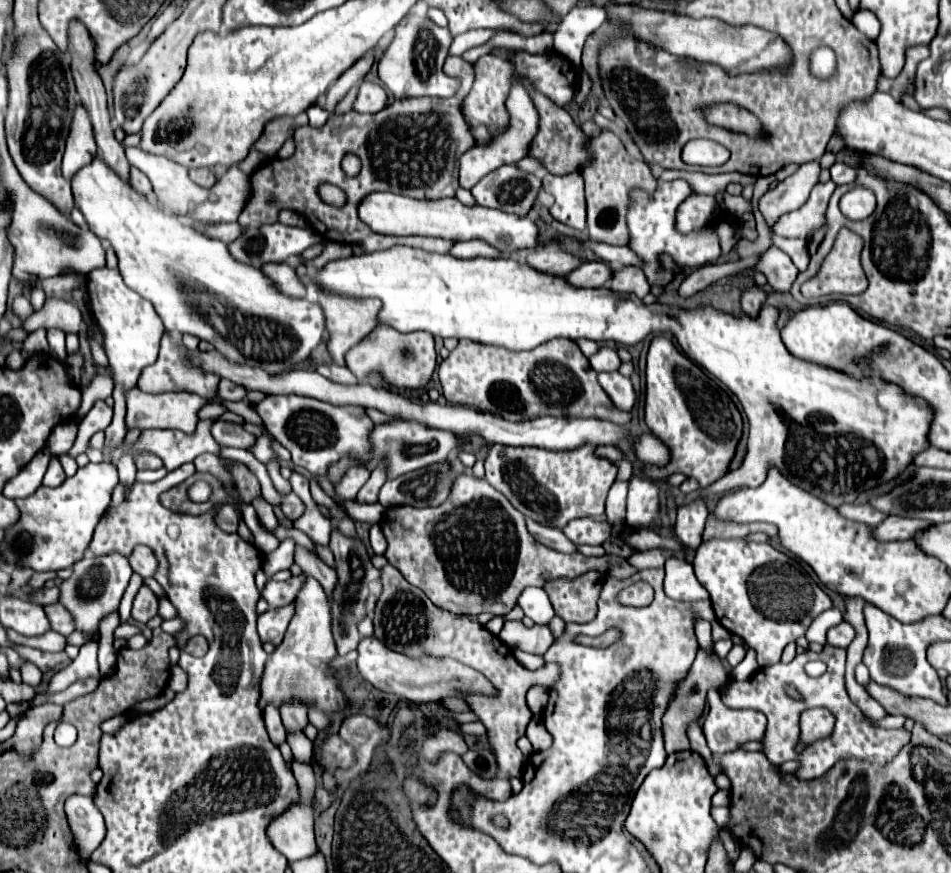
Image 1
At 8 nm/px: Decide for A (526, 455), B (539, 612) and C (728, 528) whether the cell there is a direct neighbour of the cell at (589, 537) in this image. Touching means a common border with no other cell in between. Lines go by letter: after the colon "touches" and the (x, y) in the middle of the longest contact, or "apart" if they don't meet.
A: touches (581, 517)
B: apart
C: apart

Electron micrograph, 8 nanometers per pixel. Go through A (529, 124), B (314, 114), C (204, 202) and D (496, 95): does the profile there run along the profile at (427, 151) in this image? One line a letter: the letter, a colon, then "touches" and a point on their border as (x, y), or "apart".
A: touches (458, 165)
B: touches (320, 126)
C: touches (248, 197)
D: touches (462, 102)

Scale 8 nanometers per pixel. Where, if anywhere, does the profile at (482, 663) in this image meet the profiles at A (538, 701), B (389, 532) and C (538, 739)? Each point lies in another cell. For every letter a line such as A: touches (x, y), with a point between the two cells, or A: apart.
A: touches (525, 697)
B: touches (426, 594)
C: touches (527, 725)

